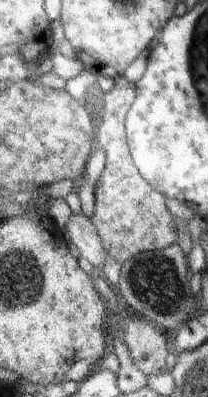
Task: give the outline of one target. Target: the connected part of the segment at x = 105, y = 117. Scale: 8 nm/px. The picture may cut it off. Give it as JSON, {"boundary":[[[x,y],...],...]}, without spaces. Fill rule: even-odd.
{"boundary":[[[134,84],[114,86],[98,99],[101,111],[96,127],[96,144],[104,149],[105,163],[94,184],[95,209],[90,219],[107,254],[119,261],[121,266],[135,254],[164,250],[179,240],[179,225],[166,206],[165,196],[150,186],[138,172],[127,145],[125,118],[133,103],[134,92]]]}

